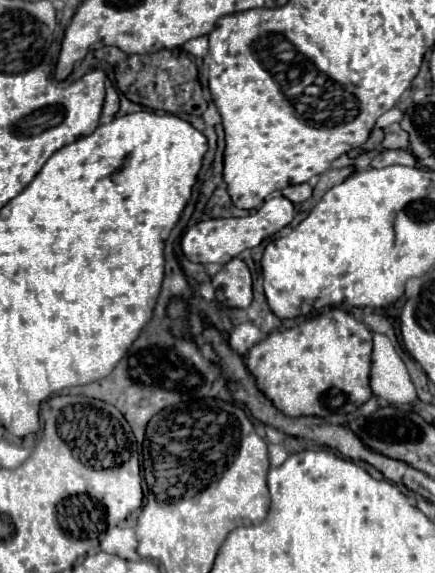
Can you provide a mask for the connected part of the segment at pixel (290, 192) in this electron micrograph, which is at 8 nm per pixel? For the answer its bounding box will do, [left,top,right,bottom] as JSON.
[281,183,311,203]

